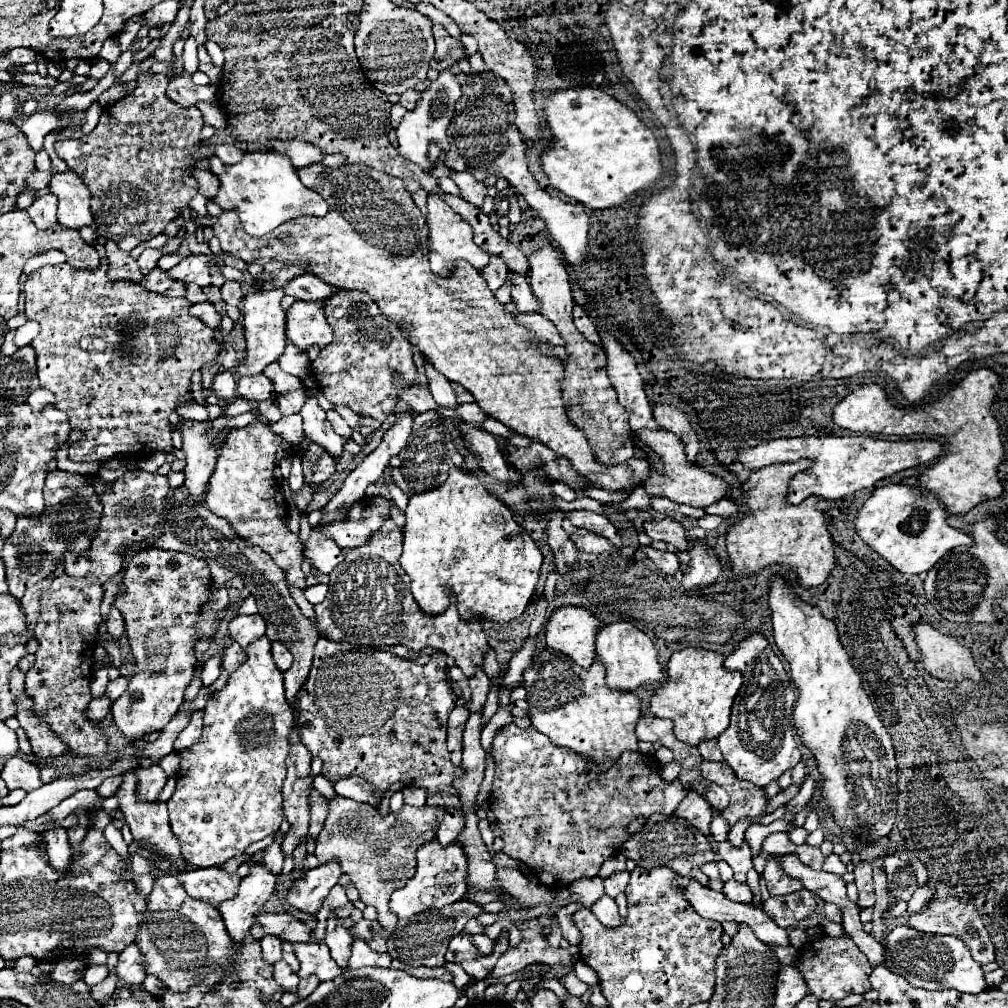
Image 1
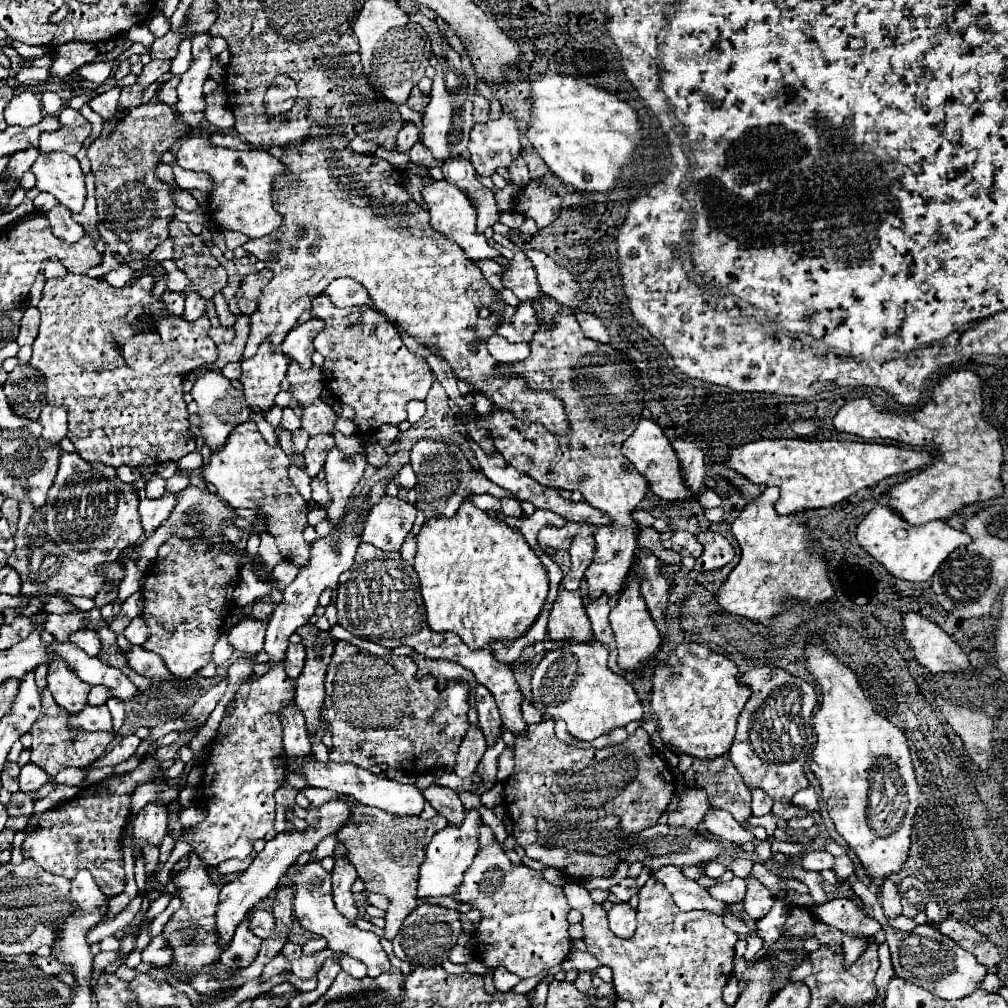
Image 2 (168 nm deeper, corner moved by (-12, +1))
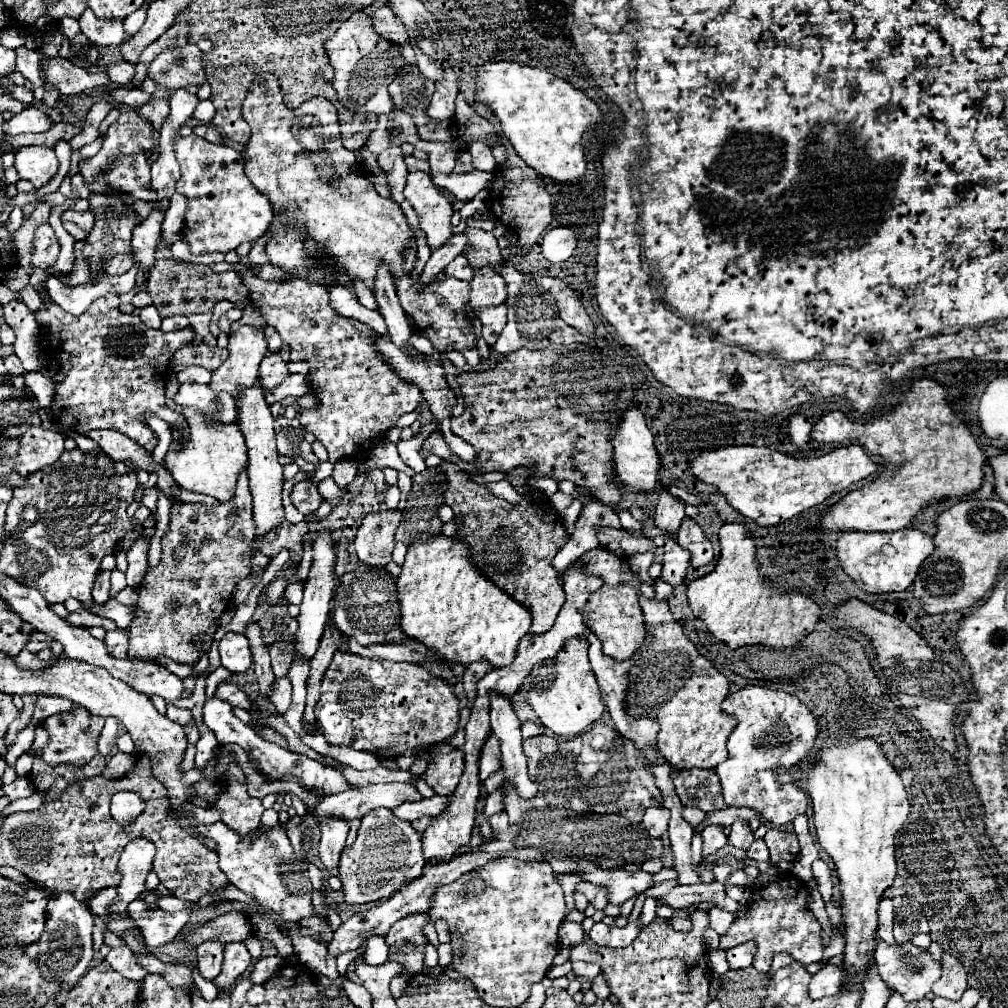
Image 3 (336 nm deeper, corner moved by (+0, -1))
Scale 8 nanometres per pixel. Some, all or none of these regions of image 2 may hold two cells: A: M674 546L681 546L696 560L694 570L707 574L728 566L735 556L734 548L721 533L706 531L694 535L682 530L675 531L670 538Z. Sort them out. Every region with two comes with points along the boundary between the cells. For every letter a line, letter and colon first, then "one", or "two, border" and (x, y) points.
A: two, border (696, 535), (695, 538), (702, 545), (702, 551), (695, 559)

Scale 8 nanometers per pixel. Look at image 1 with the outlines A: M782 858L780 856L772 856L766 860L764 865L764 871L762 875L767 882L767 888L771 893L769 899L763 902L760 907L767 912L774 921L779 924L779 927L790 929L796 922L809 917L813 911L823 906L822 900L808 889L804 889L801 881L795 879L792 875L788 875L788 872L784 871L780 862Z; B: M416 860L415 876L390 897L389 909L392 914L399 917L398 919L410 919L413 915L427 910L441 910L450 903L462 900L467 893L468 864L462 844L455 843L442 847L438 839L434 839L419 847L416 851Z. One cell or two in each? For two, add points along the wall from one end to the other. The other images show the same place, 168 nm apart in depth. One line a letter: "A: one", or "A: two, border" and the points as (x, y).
A: two, border (802, 888), (785, 894), (771, 896)
B: one

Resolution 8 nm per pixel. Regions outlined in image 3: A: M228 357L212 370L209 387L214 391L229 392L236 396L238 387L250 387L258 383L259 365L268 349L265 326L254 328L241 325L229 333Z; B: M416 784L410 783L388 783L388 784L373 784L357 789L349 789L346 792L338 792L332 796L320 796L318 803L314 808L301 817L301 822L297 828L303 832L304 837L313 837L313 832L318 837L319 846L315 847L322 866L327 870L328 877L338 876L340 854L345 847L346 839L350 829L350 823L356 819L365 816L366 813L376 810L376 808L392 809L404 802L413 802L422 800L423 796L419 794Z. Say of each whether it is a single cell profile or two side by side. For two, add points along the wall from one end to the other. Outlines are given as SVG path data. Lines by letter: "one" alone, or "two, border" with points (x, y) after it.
A: one
B: two, border (349, 823), (345, 819), (340, 818), (326, 819), (320, 825), (318, 834)

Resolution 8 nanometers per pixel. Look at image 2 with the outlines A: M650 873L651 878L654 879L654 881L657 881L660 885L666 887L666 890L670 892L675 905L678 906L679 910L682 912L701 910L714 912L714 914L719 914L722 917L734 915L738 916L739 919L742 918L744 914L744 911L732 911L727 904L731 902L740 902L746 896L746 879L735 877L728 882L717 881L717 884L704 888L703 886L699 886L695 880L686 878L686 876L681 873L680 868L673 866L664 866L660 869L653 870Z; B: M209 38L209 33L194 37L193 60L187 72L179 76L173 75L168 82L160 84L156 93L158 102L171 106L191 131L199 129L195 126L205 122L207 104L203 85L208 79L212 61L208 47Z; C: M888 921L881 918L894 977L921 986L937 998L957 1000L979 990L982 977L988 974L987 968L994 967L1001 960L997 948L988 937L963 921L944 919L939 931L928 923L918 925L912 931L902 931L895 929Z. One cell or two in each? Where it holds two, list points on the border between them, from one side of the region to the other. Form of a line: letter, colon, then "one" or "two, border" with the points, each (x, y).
A: two, border (706, 888), (705, 890), (715, 899), (726, 904)
B: two, border (178, 76), (175, 89), (177, 99), (172, 107)
C: two, border (939, 929), (956, 945), (966, 949), (981, 964), (987, 967)

